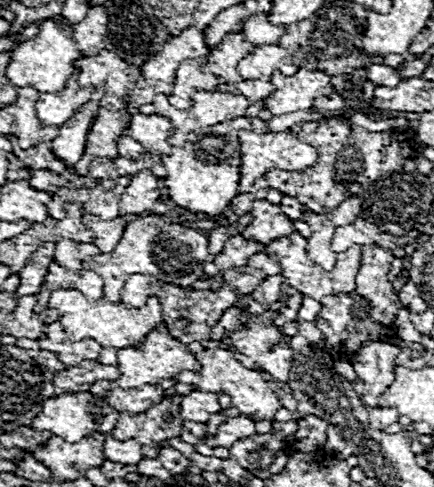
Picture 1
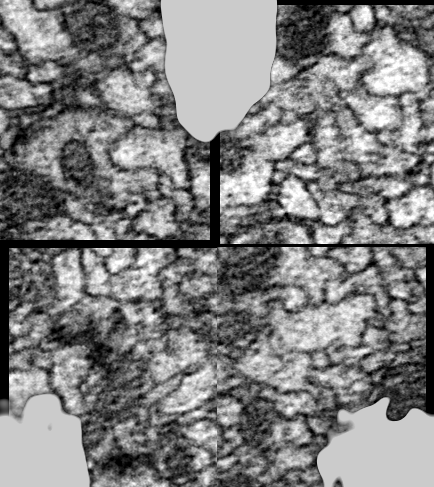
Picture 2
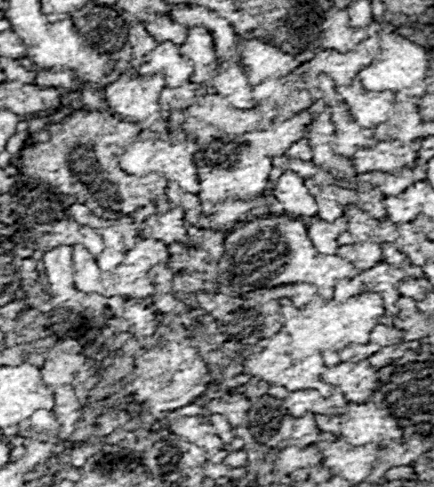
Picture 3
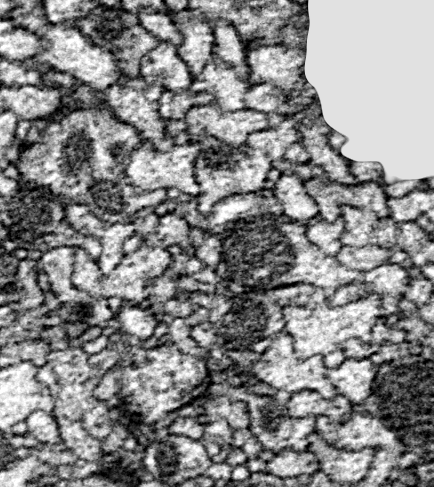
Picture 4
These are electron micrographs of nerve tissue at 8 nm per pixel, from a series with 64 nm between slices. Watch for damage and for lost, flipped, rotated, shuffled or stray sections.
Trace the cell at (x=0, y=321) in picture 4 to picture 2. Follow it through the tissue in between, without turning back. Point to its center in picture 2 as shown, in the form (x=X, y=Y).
(x=28, y=304)

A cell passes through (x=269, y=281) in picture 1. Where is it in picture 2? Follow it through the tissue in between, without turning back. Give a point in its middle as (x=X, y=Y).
(x=173, y=302)

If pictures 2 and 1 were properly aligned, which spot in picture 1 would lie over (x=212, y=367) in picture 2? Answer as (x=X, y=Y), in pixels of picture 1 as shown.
(x=230, y=363)

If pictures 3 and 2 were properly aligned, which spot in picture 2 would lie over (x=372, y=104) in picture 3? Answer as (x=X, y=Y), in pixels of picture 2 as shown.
(x=375, y=109)

